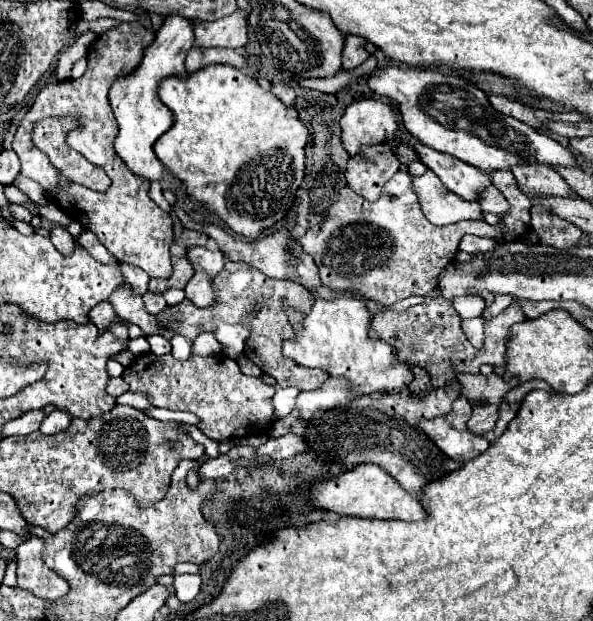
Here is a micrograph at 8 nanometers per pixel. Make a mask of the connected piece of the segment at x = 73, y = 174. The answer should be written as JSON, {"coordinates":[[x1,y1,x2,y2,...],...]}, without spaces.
{"coordinates":[[45,118,35,124,33,142,45,152,59,172,67,180,91,188,95,192,105,192,111,180,105,171,96,167,87,158,77,158,77,152,65,144,65,134,75,126,73,118]]}

